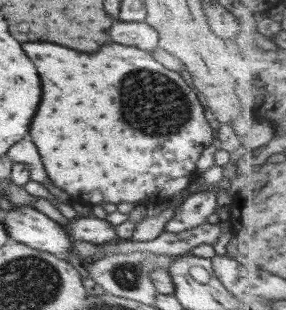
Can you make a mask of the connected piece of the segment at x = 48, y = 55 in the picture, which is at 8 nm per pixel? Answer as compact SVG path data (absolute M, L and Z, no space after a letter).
M33 41L33 43L23 43L23 51L35 63L39 77L41 77L41 87L43 87L43 99L39 103L39 109L37 109L33 121L31 121L29 135L31 135L31 141L37 145L43 167L45 167L49 179L55 183L55 187L61 187L69 195L75 195L75 197L79 195L79 197L83 197L83 201L89 201L93 204L125 202L135 205L146 202L164 205L181 199L193 189L192 181L197 175L195 162L201 157L204 149L216 144L216 140L213 129L206 121L204 108L199 102L200 94L187 85L179 72L163 67L150 52L133 46L117 45L117 43L105 45L97 53L79 53L79 51L61 47L61 45L53 45L53 43L45 43L45 41L39 41L39 43Z

